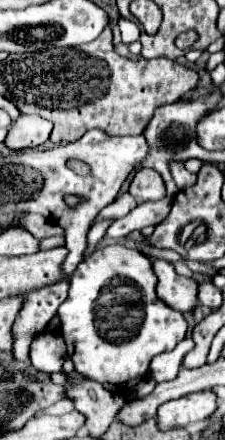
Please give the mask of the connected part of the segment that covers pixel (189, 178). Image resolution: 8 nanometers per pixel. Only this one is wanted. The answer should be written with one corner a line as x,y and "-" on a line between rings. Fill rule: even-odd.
177,161
177,163
169,165
169,167
171,167
171,175
173,175
173,179
175,179
175,183
177,183
177,187
179,187
179,189
185,189
185,187
191,187
191,185
195,183
197,175
189,173
189,171
185,169
183,161

